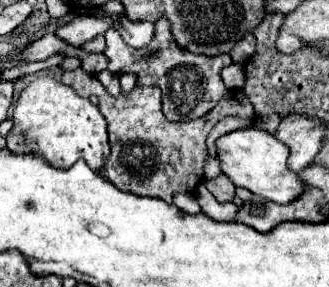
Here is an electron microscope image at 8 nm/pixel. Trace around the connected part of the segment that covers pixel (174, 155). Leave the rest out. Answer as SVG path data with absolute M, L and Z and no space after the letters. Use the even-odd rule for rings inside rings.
M83 68L65 72L61 76L61 80L83 98L89 98L95 94L101 104L101 114L109 122L111 154L109 154L105 166L99 170L99 174L105 176L109 182L113 182L123 192L161 198L167 204L173 202L175 194L191 194L195 190L195 186L203 180L203 176L205 176L203 166L209 158L205 140L207 140L211 128L219 120L223 120L227 116L239 116L243 120L255 118L253 106L241 90L229 90L205 118L197 118L195 122L175 124L163 116L161 92L155 86L147 86L147 88L135 86L129 94L121 94L121 96L113 98L107 94L107 90L101 86L101 82L95 76L87 74ZM191 158L195 158L197 166L183 166L183 162L191 162Z

